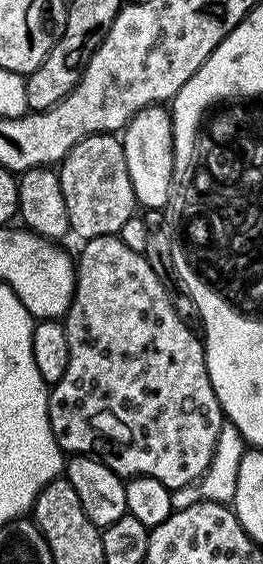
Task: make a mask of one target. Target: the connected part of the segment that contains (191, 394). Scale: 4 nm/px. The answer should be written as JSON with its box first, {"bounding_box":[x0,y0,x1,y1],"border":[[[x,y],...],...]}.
{"bounding_box":[47,234,225,491],"border":[[[110,234],[109,236],[97,236],[96,238],[88,238],[82,243],[83,251],[77,254],[77,265],[75,267],[75,291],[73,292],[73,300],[69,304],[65,317],[62,319],[62,325],[64,328],[65,336],[68,338],[68,364],[65,367],[64,375],[61,376],[57,382],[50,387],[47,395],[47,415],[49,416],[49,424],[53,428],[53,436],[57,440],[59,449],[66,452],[68,455],[90,455],[93,458],[97,458],[110,468],[113,473],[118,474],[120,478],[128,480],[130,478],[137,477],[153,477],[154,480],[159,480],[161,484],[168,487],[170,491],[180,490],[186,486],[191,485],[193,482],[198,482],[211,467],[211,461],[213,460],[213,452],[217,448],[217,436],[221,436],[221,428],[225,424],[223,416],[223,410],[219,407],[219,401],[217,400],[217,392],[213,392],[213,384],[209,380],[209,372],[207,371],[207,353],[203,351],[203,343],[200,335],[195,334],[186,326],[184,315],[179,314],[173,308],[171,303],[171,294],[168,287],[161,284],[161,280],[157,280],[157,272],[153,272],[153,268],[149,268],[147,258],[138,249],[135,250],[127,242],[122,242],[122,237]]]}

